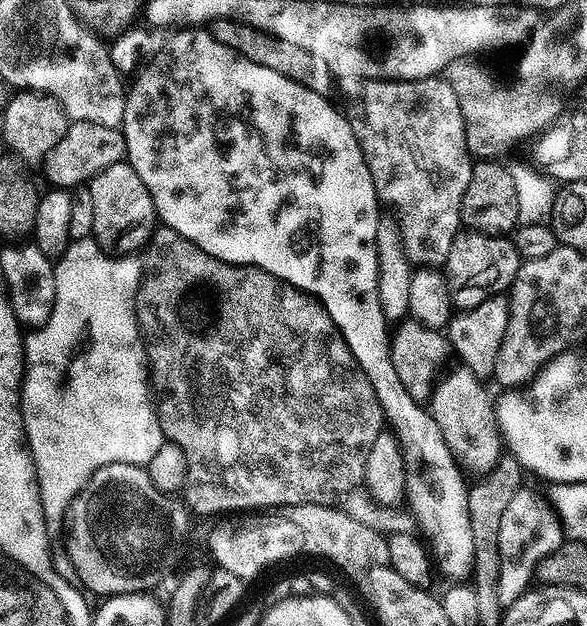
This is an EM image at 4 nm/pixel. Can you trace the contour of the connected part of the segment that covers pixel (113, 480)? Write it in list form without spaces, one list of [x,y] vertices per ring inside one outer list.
[[[141,464],[102,465],[102,469],[89,477],[88,484],[68,506],[66,535],[68,531],[68,559],[72,562],[72,571],[86,590],[99,597],[155,592],[155,587],[179,565],[184,555],[188,519],[190,512],[187,506],[179,498],[160,491]]]

